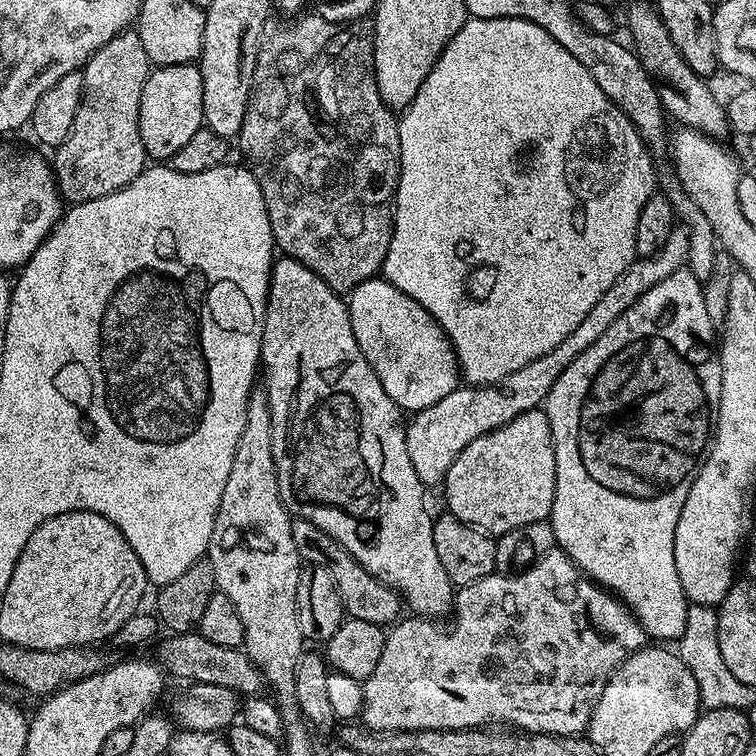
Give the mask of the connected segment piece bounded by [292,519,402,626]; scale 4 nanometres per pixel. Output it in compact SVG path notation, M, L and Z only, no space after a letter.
M298 519L292 521L292 533L294 546L298 550L301 561L305 565L322 566L322 570L327 570L330 578L334 578L334 586L338 586L338 594L344 603L345 613L351 619L388 626L401 615L402 600L395 590L387 588L381 580L371 576L341 544L330 538L330 534L318 530L314 522Z

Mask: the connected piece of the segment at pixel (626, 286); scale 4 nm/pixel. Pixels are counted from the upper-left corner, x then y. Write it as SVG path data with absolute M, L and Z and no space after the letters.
M682 226L673 227L659 251L634 260L631 268L624 271L618 282L602 294L602 298L594 304L590 313L586 314L582 322L554 350L550 350L550 354L542 354L542 358L526 362L522 370L514 370L514 374L510 374L499 384L457 386L453 392L446 394L446 398L434 402L434 406L426 406L421 412L415 413L406 424L406 450L410 450L414 474L418 474L425 486L439 485L450 470L454 458L458 458L458 454L462 454L462 450L466 450L466 446L470 446L474 438L482 438L482 434L490 434L506 426L506 422L540 408L566 366L586 350L586 347L593 345L642 294L683 267L687 263L688 252L687 229Z

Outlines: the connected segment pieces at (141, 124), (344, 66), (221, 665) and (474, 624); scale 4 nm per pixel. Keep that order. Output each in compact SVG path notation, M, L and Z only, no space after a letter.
M195 63L191 64L166 64L163 66L156 66L149 71L146 78L146 86L142 86L142 102L138 106L138 134L142 134L142 146L145 153L149 157L152 156L153 161L156 162L168 162L171 161L174 154L178 154L178 150L182 150L182 146L186 146L186 142L190 142L190 138L194 138L194 134L198 134L200 128L205 127L204 123L204 111L202 110L202 74L199 67Z
M315 14L304 15L280 18L284 20L269 18L264 21L256 55L256 69L252 75L254 83L248 97L248 109L240 127L238 143L240 152L244 155L243 163L252 171L262 190L275 247L283 255L293 256L310 270L314 270L314 274L318 274L318 278L325 280L336 292L348 294L362 282L373 279L383 269L386 250L390 250L394 197L396 184L400 181L400 126L397 113L384 105L382 94L378 94L371 23L353 20L351 24L339 24Z
M196 630L168 634L165 637L164 641L159 641L161 644L158 663L169 677L177 676L178 679L184 680L183 682L194 684L226 686L244 698L257 695L265 687L260 669L244 652L243 647L217 646L215 642L210 642L210 638L201 636Z
M557 547L551 548L541 560L537 560L531 568L526 568L522 572L515 574L493 574L486 578L482 578L473 584L463 585L454 596L454 615L451 617L451 620L453 619L452 628L447 628L447 626L444 625L444 622L437 622L432 618L425 618L415 614L409 615L409 617L409 620L404 620L405 618L397 619L395 623L387 629L384 645L382 646L382 656L378 658L378 666L374 666L374 672L370 674L370 678L366 678L362 681L364 705L360 707L359 719L362 721L365 728L369 728L374 732L421 732L422 730L438 730L439 728L478 728L491 725L493 723L491 720L497 720L497 722L500 723L497 725L511 726L513 729L522 732L541 732L542 734L550 734L551 736L578 736L587 729L590 718L592 717L592 708L598 702L602 690L608 685L608 679L615 674L620 663L623 662L627 656L633 656L637 650L645 647L646 644L646 633L644 628L636 620L634 613L625 606L624 601L619 600L616 595L609 591L609 589L600 587L600 585L589 578L585 572L580 571L580 567L577 566L577 564L575 564L575 562L563 552L563 550Z

